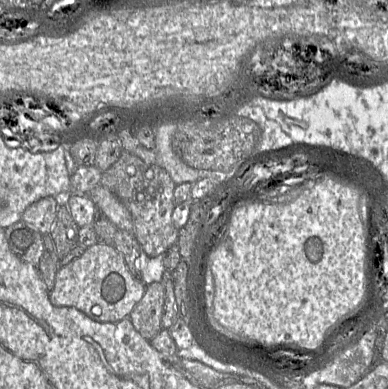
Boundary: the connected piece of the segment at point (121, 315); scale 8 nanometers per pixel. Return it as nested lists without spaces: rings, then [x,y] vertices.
[[[97,242],[78,258],[58,268],[49,300],[56,307],[74,307],[96,322],[115,323],[129,317],[142,299],[145,288],[113,245]]]

